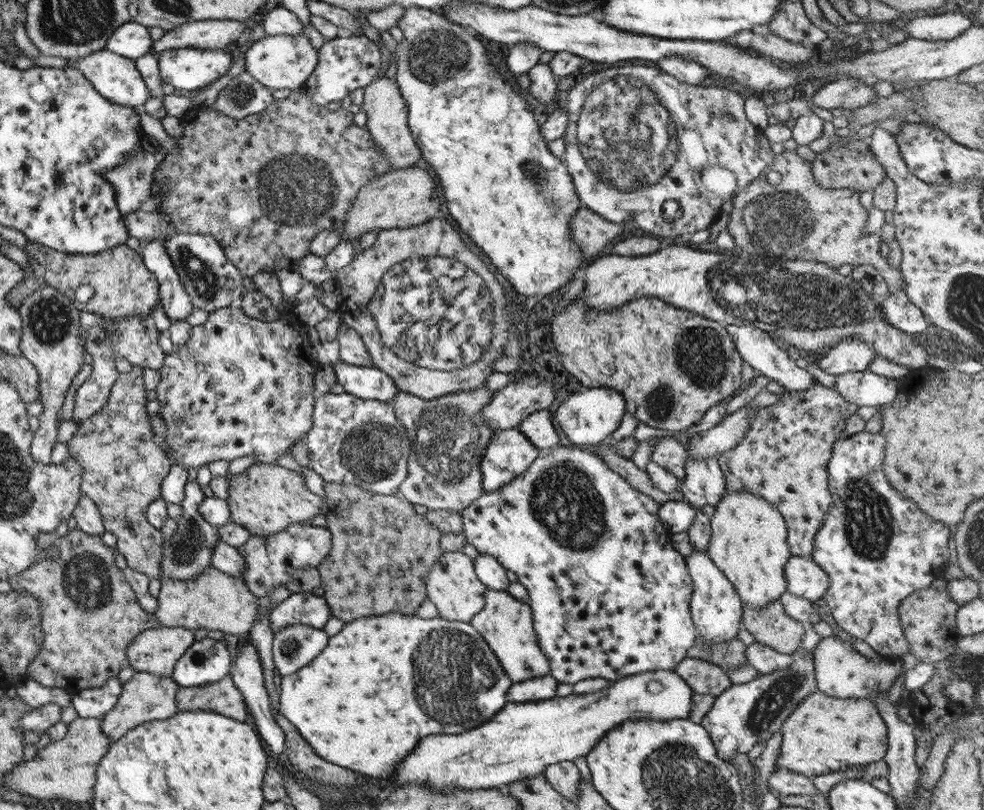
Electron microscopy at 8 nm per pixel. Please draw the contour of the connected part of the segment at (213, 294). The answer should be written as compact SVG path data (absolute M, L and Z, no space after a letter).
M173 233L165 242L165 253L169 255L183 290L193 306L210 313L211 311L236 304L247 283L235 265L225 257L221 245L209 235Z

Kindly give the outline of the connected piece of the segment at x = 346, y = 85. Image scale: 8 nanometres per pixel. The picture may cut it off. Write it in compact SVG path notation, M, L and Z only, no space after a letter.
M363 34L324 41L317 50L317 66L314 66L302 89L317 105L326 106L329 102L343 100L353 90L364 88L374 80L380 66L380 55L376 43L368 40Z

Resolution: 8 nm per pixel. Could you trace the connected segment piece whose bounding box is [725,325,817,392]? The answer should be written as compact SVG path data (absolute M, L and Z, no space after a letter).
M725 326L727 334L732 339L733 345L736 347L737 353L741 355L741 359L748 364L756 375L767 377L768 381L775 381L781 388L787 391L803 391L809 386L817 384L815 378L808 374L806 370L798 368L792 360L790 360L785 352L784 346L778 343L772 336L753 328L753 326Z

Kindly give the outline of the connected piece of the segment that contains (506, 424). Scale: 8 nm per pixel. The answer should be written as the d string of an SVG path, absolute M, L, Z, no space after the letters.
M527 376L499 388L479 414L491 430L515 429L528 414L547 409L554 395L549 379Z

